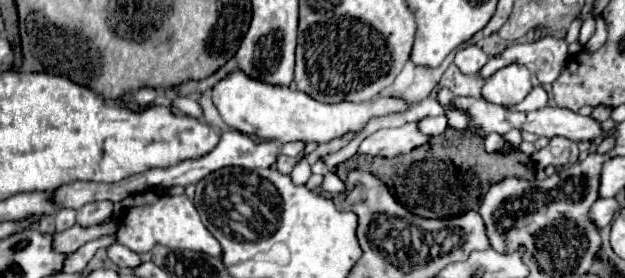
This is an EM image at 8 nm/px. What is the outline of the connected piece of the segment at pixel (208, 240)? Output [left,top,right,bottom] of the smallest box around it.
[118,194,222,256]

